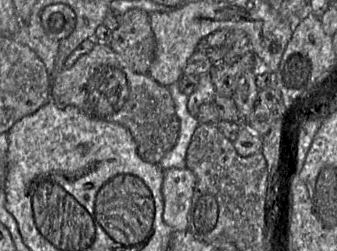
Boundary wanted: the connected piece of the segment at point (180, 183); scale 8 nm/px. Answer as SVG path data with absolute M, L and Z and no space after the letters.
M187 168L164 170L163 221L173 231L188 230L188 215L195 184L196 177Z

